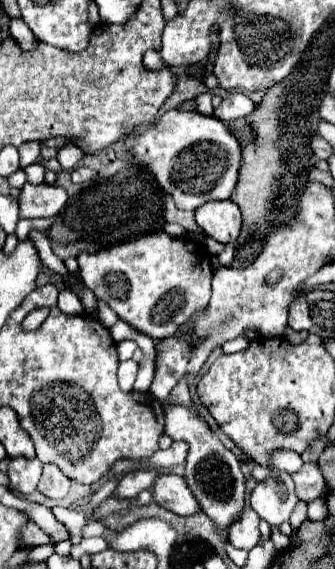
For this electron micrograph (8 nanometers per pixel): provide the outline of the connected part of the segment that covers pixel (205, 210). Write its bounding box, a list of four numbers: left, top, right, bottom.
[196,200,240,244]

